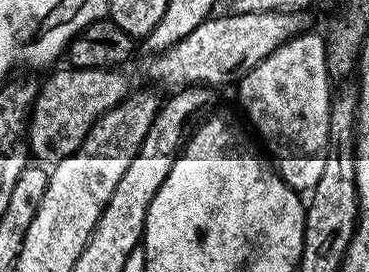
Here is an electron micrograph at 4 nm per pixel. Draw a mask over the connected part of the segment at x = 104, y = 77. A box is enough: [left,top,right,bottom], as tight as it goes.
[28,69,130,165]

